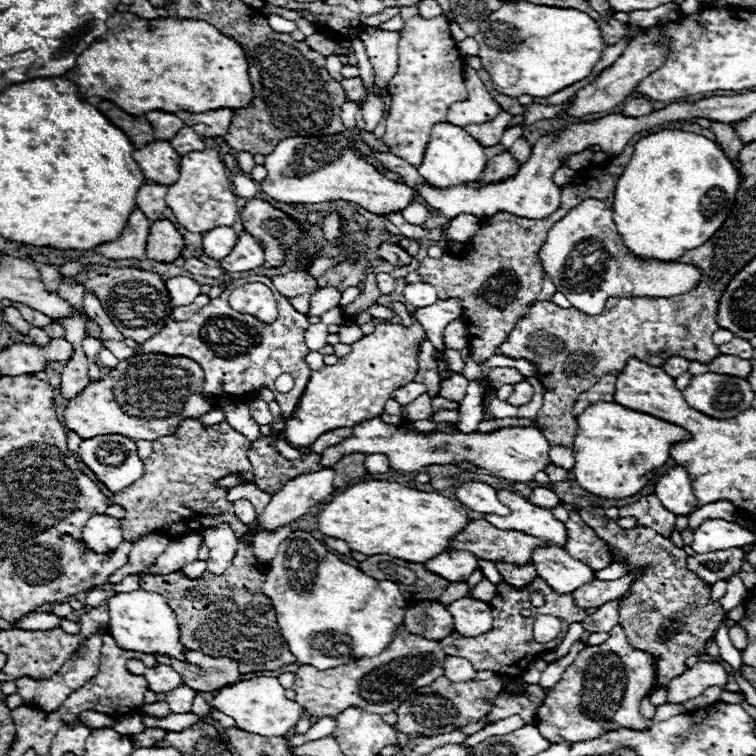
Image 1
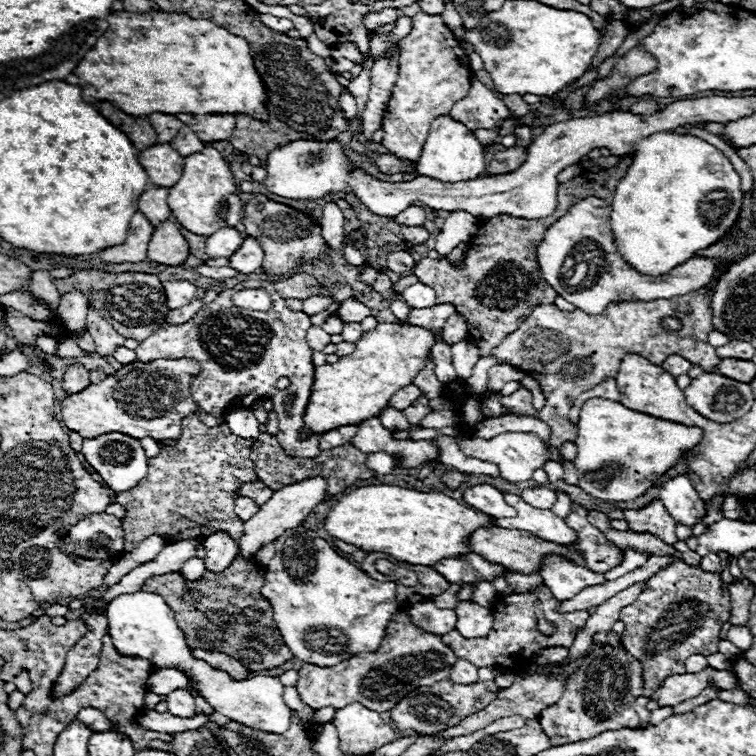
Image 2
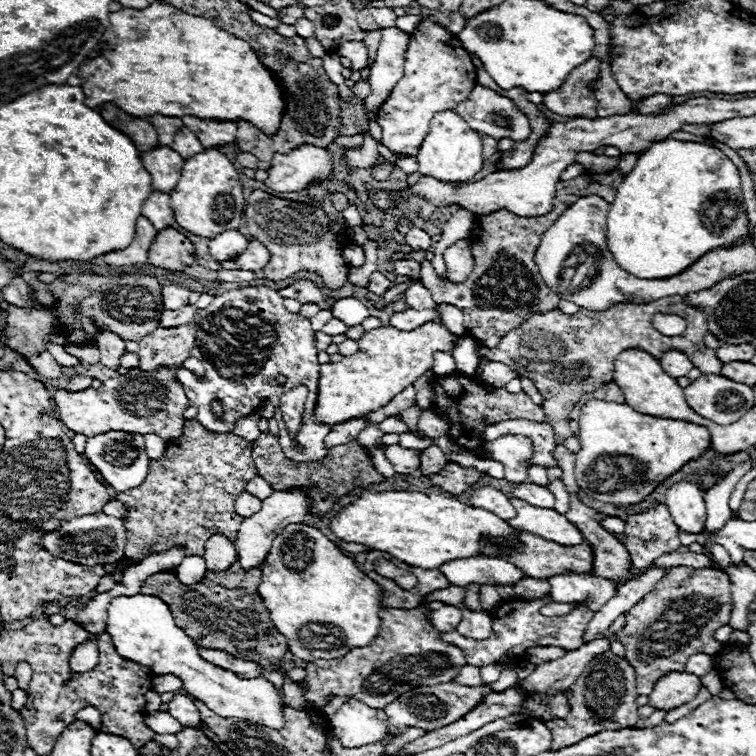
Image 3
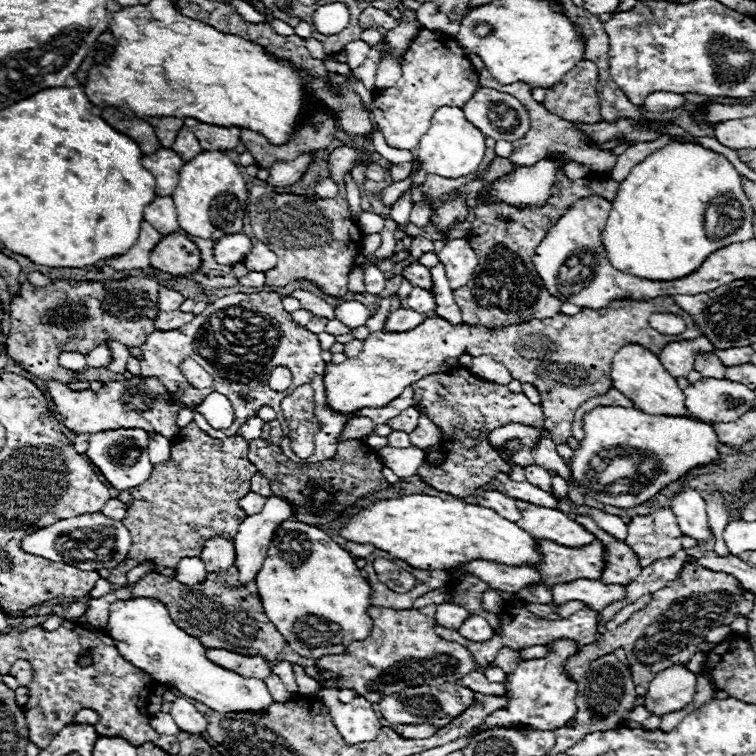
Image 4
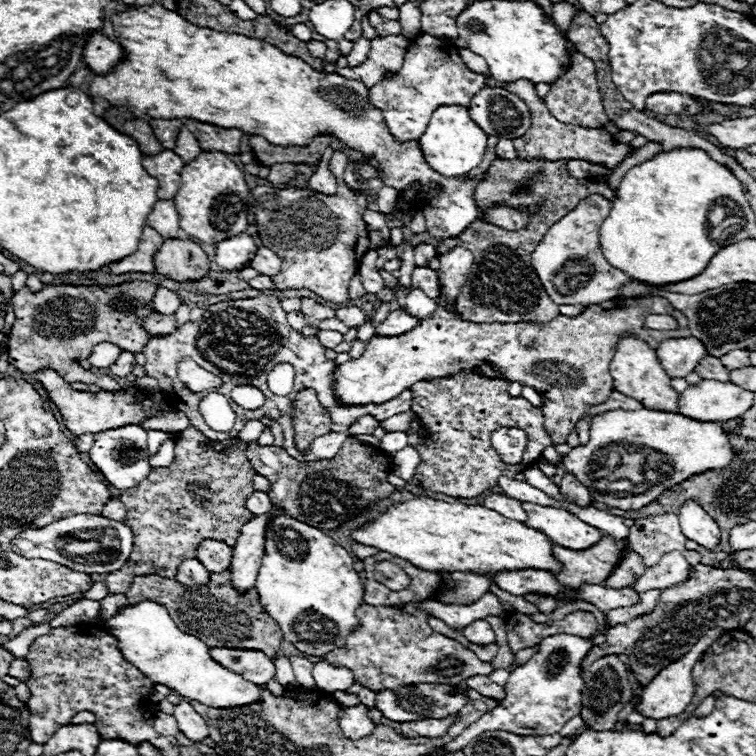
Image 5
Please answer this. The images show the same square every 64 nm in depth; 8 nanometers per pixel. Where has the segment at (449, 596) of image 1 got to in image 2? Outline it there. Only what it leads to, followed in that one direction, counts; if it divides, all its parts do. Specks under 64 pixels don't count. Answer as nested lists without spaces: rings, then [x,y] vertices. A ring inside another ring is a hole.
[[[451,584],[446,592],[433,598],[434,604],[442,609],[454,609],[456,605],[456,595],[460,588],[461,586],[457,584]]]

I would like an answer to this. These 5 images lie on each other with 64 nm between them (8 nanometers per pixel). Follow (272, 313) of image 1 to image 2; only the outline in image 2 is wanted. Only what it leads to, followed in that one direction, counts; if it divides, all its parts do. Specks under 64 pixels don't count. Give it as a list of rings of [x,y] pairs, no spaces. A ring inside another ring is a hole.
[[[240,290],[234,294],[234,304],[252,310],[268,310],[270,298],[264,290]]]

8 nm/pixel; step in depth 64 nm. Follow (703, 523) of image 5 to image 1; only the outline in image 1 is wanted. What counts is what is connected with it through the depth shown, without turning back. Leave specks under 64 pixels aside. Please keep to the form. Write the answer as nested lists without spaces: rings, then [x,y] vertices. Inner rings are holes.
[[[682,466],[670,468],[658,478],[656,496],[674,516],[690,516],[698,510],[698,498],[694,496],[690,476]]]

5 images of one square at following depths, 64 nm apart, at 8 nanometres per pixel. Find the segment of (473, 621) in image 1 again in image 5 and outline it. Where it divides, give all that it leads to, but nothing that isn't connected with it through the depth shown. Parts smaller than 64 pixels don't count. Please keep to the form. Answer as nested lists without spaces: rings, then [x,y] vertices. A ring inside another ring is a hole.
[[[476,620],[472,622],[470,626],[466,626],[462,630],[462,634],[474,642],[474,644],[480,644],[480,646],[488,646],[488,644],[494,644],[496,642],[496,636],[494,636],[494,630],[492,626],[486,622],[486,620]]]

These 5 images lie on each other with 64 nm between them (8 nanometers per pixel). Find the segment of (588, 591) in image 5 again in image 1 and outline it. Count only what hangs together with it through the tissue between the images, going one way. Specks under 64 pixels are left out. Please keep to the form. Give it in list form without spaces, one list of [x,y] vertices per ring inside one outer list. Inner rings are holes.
[[[554,544],[534,550],[534,566],[538,576],[558,594],[574,594],[578,586],[596,580],[594,572],[584,562]]]

